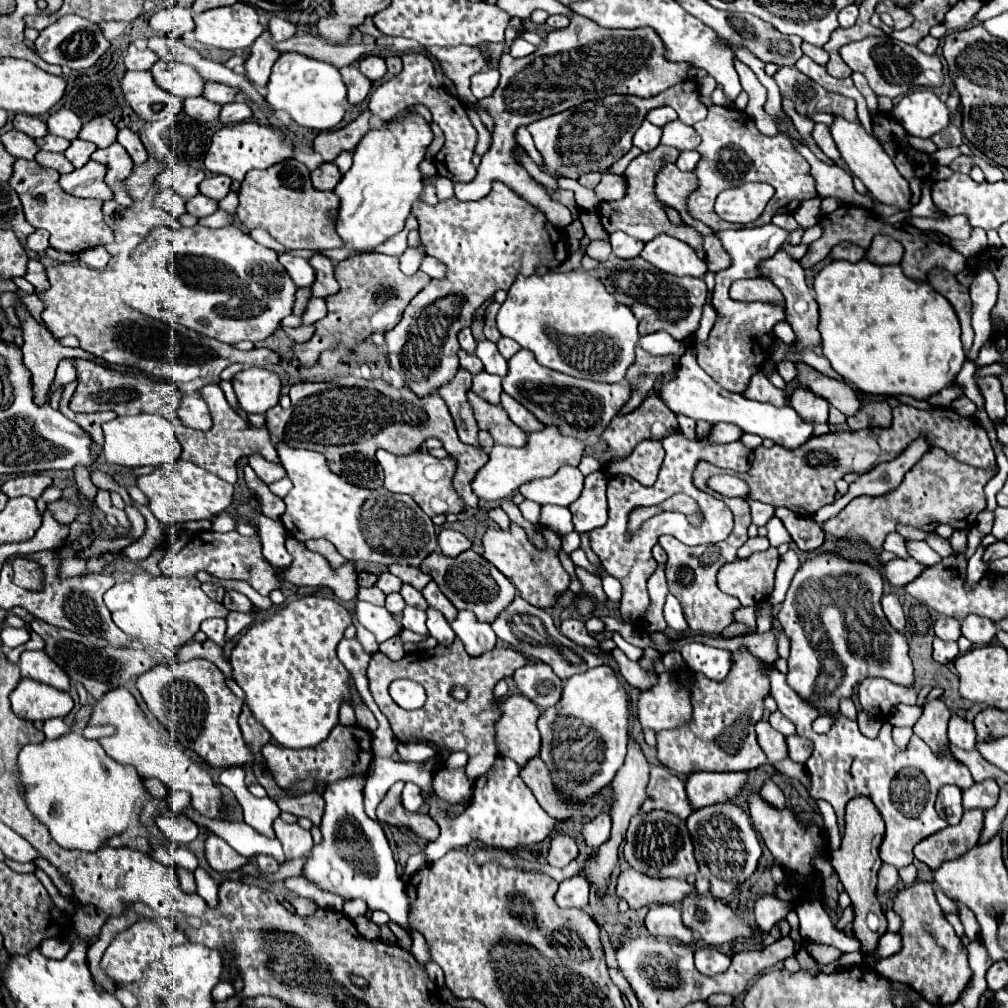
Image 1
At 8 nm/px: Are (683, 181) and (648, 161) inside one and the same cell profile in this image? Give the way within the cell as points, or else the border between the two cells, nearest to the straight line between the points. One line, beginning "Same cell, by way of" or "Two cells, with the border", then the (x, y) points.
Two cells, with the border (662, 203), (655, 194), (654, 181), (656, 181), (657, 172), (661, 169), (661, 166), (663, 165), (664, 161), (675, 163)

